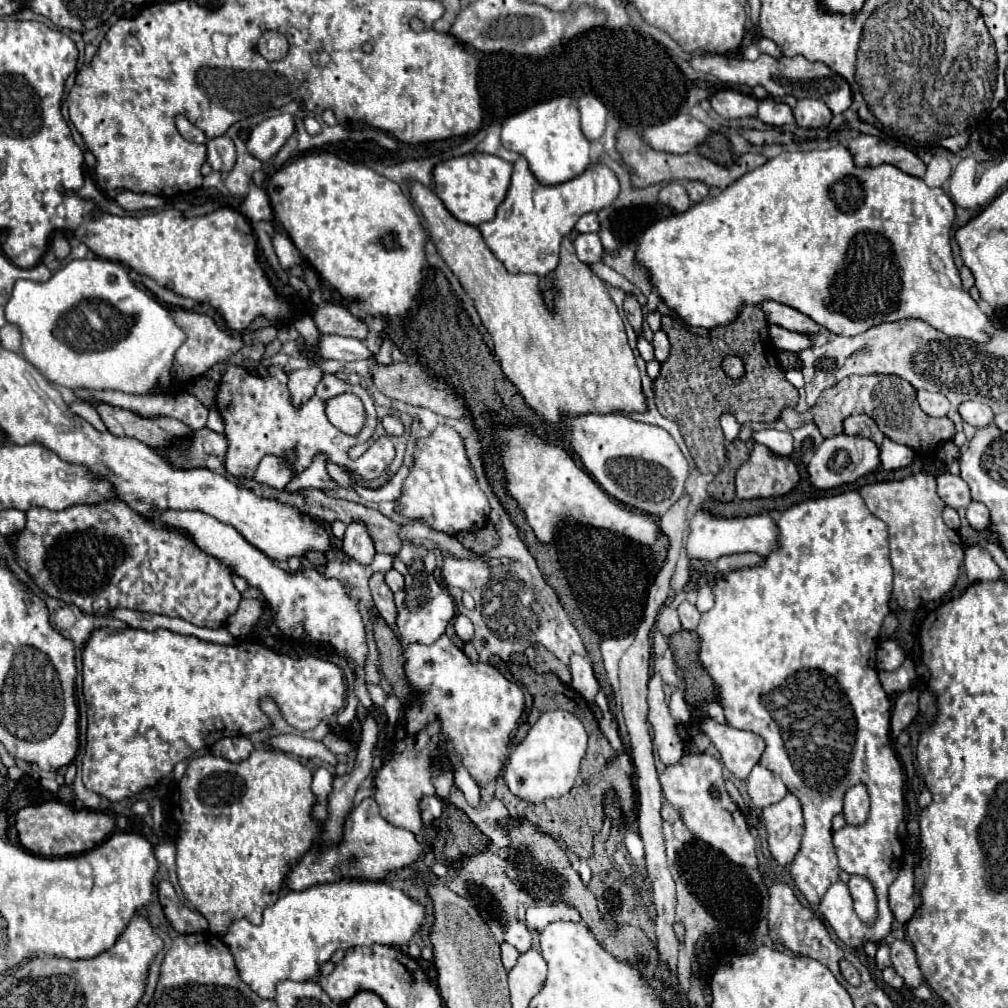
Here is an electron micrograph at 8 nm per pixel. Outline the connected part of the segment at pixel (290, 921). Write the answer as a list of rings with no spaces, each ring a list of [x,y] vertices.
[[[339,880],[331,884],[311,886],[307,890],[285,892],[273,906],[265,908],[263,922],[259,926],[249,920],[237,920],[231,924],[223,942],[235,956],[241,980],[257,992],[261,998],[275,998],[275,984],[281,980],[311,980],[319,974],[321,964],[325,964],[339,948],[389,944],[403,946],[409,944],[413,934],[425,924],[425,906],[409,898],[403,890],[391,888],[387,882],[367,882],[367,880]]]

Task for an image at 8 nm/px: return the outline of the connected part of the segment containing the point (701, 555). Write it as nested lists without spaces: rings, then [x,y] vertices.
[[[697,510],[691,518],[691,532],[687,538],[687,554],[691,560],[715,562],[721,556],[739,552],[757,552],[765,558],[775,550],[779,550],[779,530],[775,520],[767,514],[747,518],[715,518],[703,510]]]

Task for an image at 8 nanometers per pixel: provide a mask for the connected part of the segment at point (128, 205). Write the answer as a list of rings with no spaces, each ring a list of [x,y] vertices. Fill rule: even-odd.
[[[123,190],[117,194],[115,202],[127,210],[127,212],[135,212],[135,210],[145,210],[145,208],[163,208],[165,200],[161,196],[153,196],[153,194],[137,194],[131,190]]]

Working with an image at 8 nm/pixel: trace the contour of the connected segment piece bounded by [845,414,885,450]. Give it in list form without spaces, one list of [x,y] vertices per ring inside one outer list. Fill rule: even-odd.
[[[853,414],[845,420],[845,434],[851,434],[851,436],[861,436],[861,438],[869,438],[877,444],[877,448],[881,450],[881,444],[883,444],[883,434],[881,430],[877,428],[877,424],[867,416],[867,414]]]

